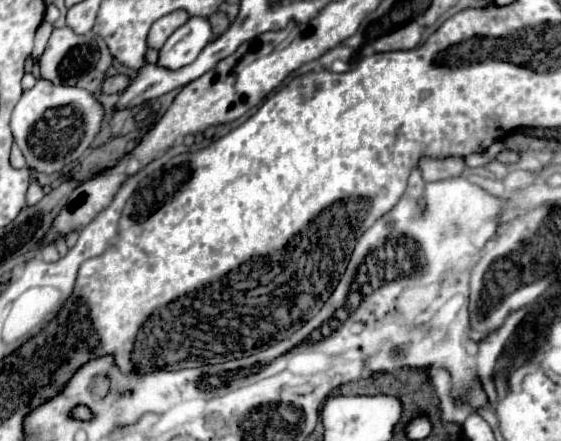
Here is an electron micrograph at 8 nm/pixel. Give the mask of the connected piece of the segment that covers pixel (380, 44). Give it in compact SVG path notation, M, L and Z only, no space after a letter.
M412 21L410 25L404 25L388 35L378 37L372 47L374 51L396 51L396 49L412 49L414 45L418 45L422 39L422 27Z

